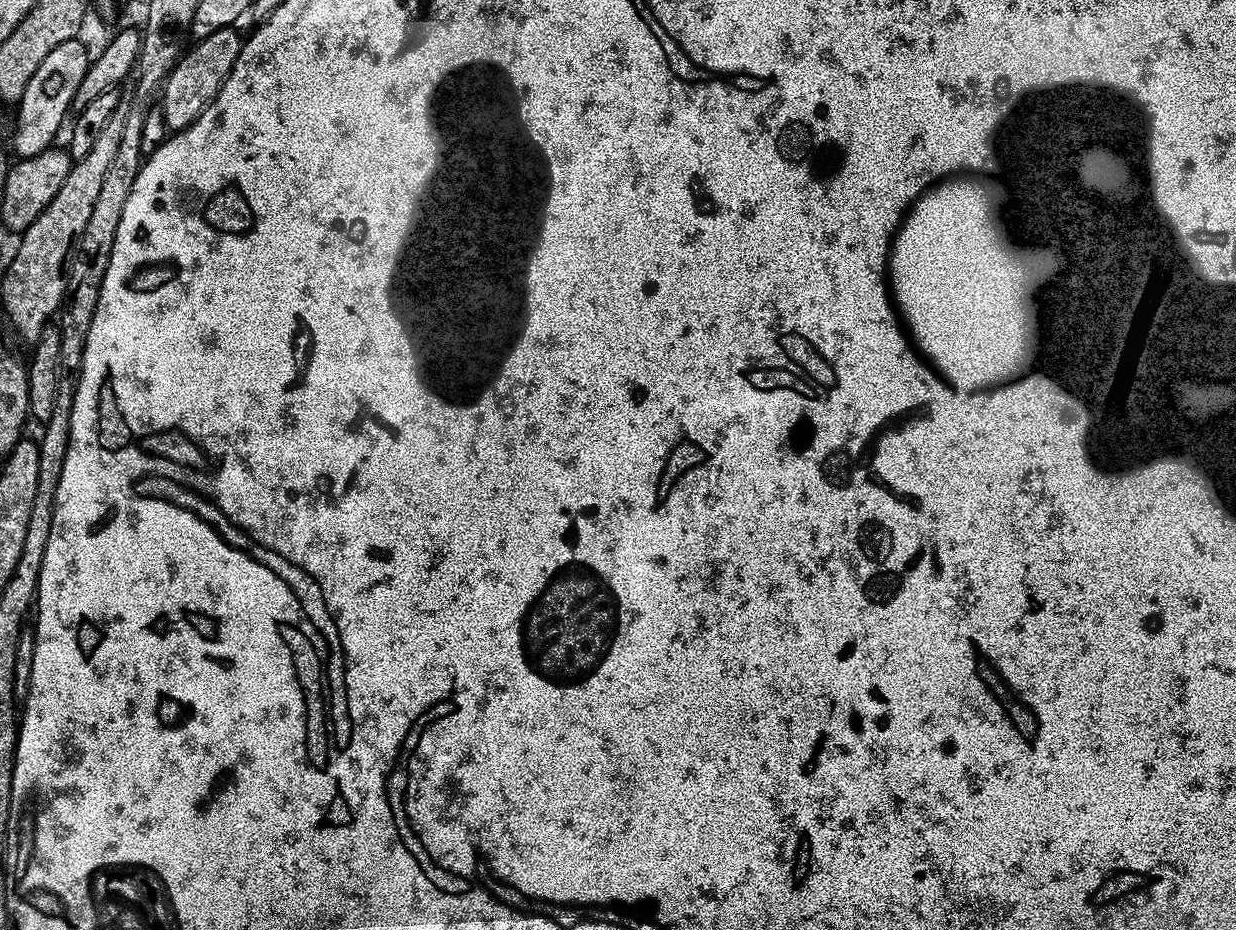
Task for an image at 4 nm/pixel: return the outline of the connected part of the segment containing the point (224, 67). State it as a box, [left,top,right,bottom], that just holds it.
[158,27,242,132]

